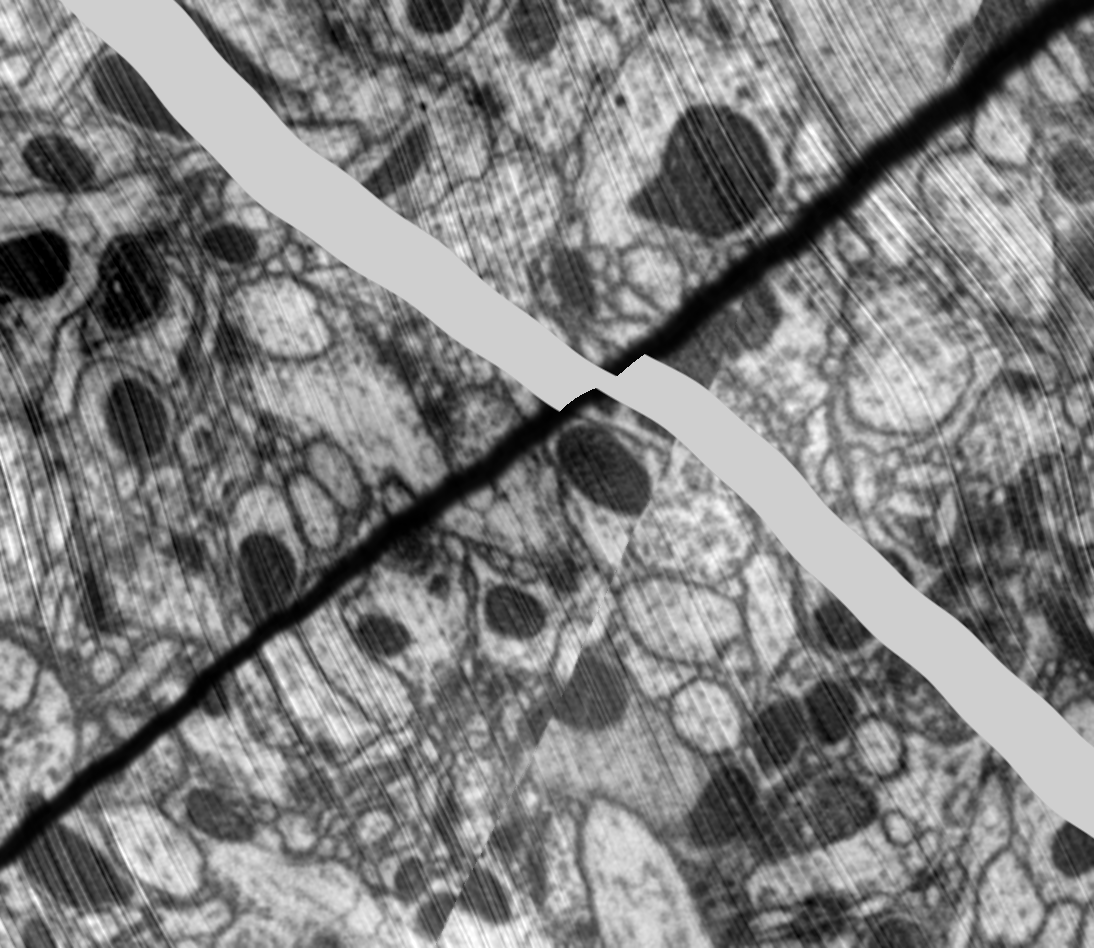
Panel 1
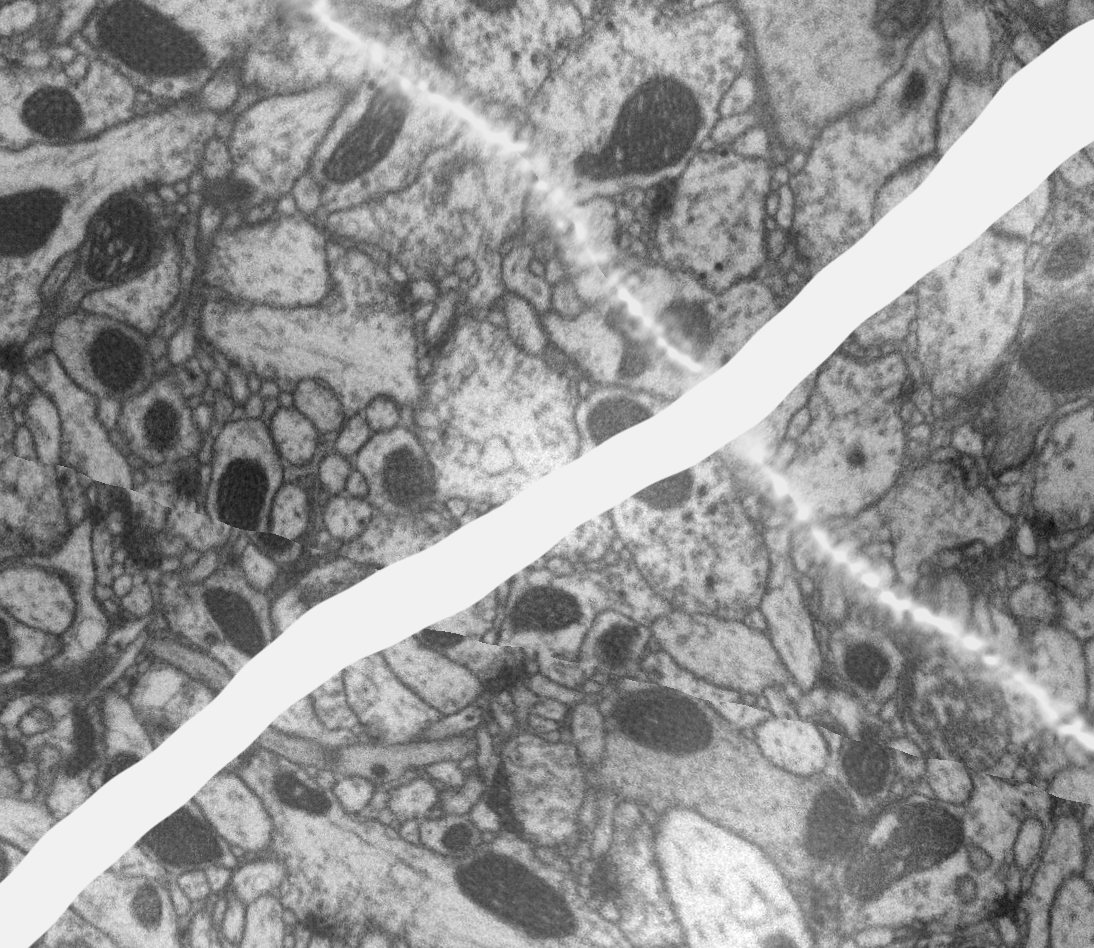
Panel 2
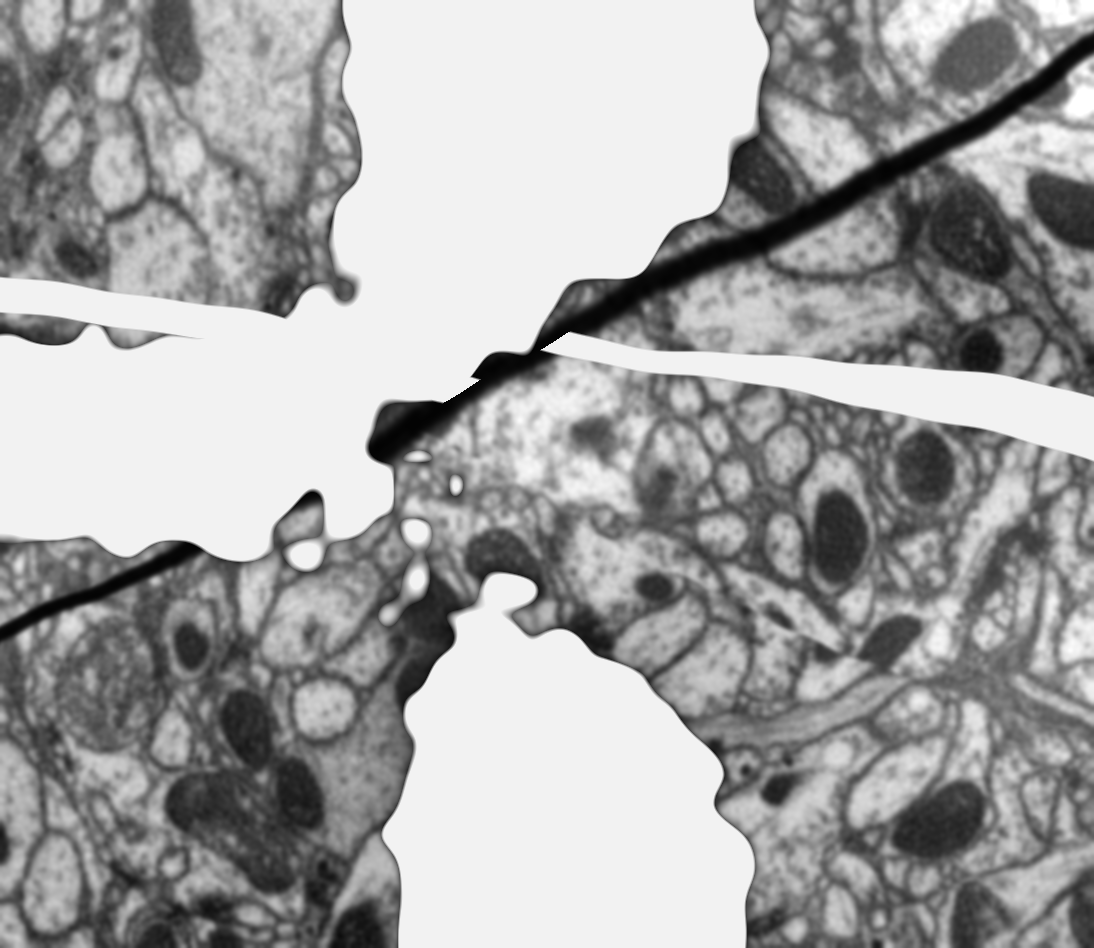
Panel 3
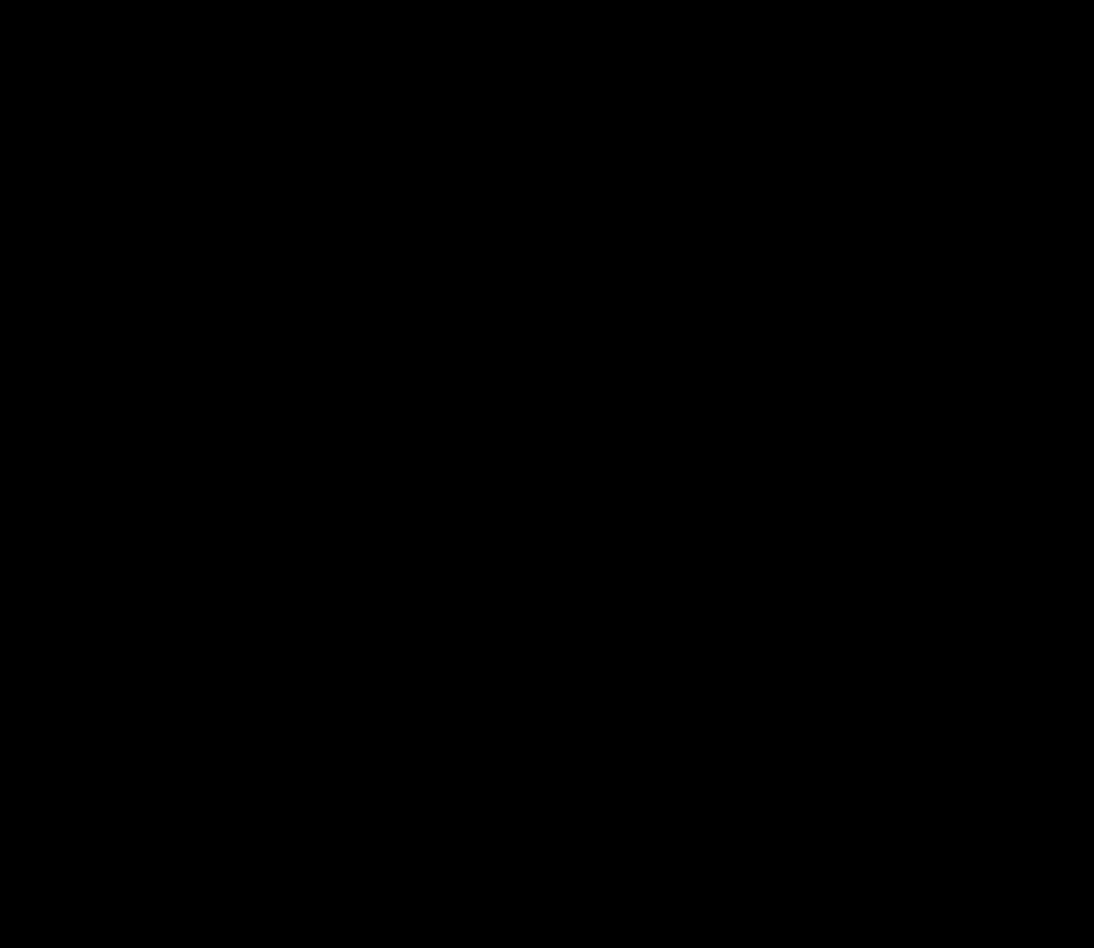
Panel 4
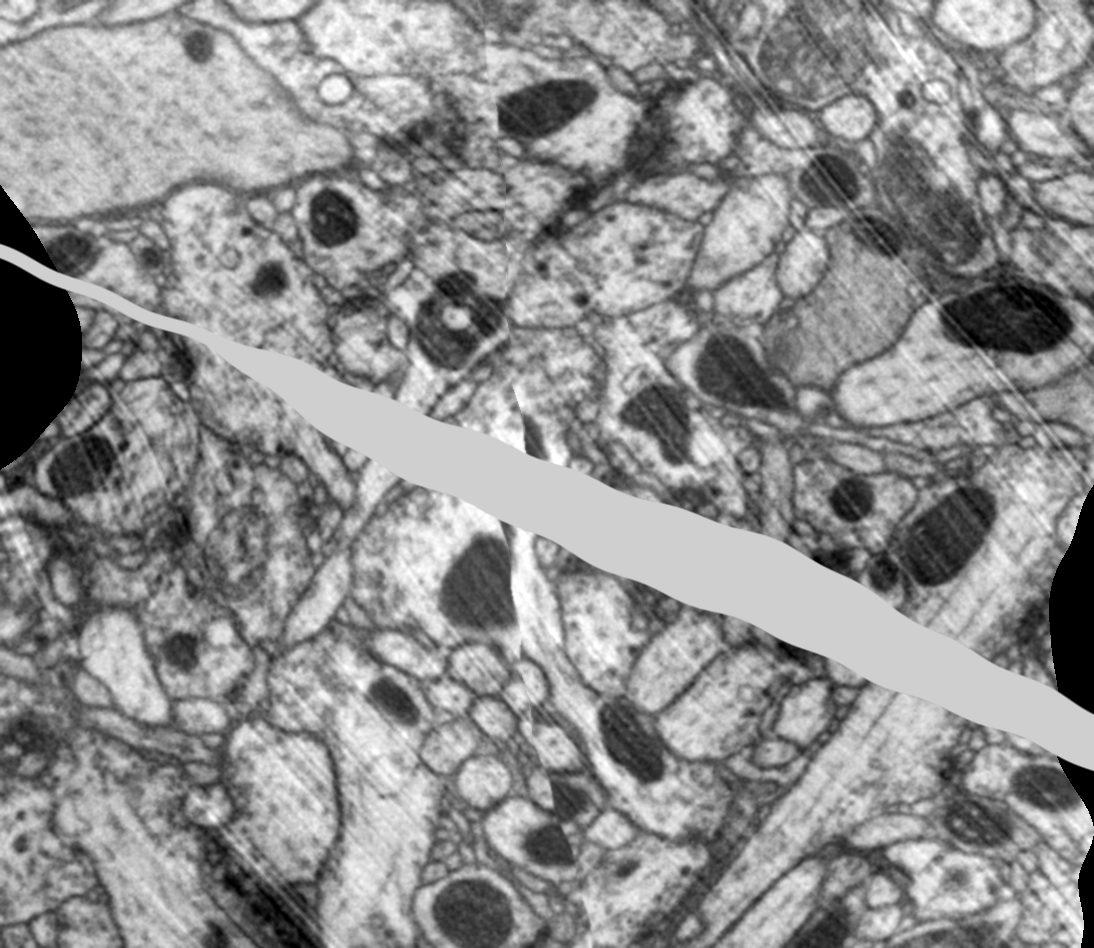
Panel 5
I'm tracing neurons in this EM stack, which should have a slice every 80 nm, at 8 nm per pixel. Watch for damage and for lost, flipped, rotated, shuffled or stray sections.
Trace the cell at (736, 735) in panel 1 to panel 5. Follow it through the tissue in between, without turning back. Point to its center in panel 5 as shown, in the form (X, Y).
(799, 269)

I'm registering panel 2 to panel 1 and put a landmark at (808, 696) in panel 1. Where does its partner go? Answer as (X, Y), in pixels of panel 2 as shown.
(845, 723)

